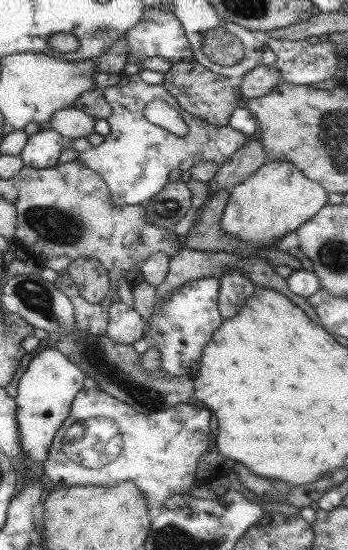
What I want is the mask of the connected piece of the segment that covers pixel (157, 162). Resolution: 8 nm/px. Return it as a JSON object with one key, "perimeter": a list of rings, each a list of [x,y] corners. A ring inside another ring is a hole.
{"perimeter":[[[138,73],[124,75],[116,85],[102,88],[102,94],[112,106],[112,116],[107,120],[111,128],[110,135],[97,147],[91,145],[86,137],[73,139],[71,146],[78,151],[78,161],[96,170],[105,181],[109,187],[109,199],[118,207],[141,205],[152,200],[169,183],[172,169],[186,171],[198,163],[208,161],[222,167],[250,140],[250,137],[232,127],[209,125],[208,122],[193,117],[180,107],[176,97],[172,97],[162,84],[144,83]],[[156,99],[165,101],[176,110],[189,128],[186,136],[178,137],[147,121],[143,113],[144,107]]]}

